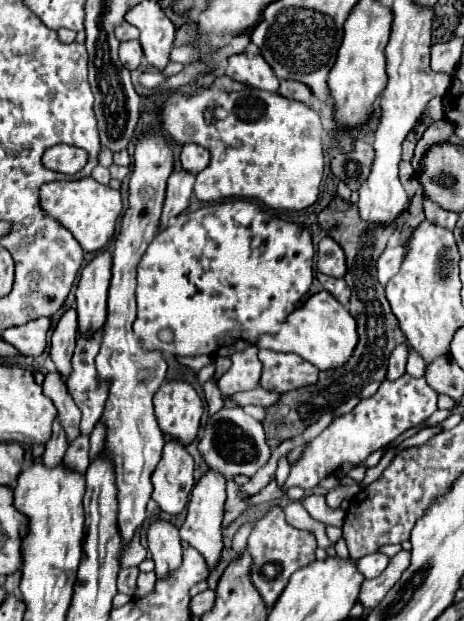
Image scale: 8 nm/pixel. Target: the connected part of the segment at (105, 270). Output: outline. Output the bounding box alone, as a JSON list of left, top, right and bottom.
[76,253,110,333]

